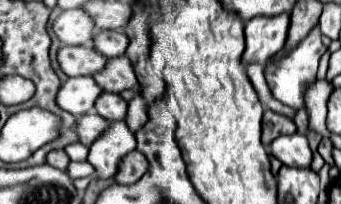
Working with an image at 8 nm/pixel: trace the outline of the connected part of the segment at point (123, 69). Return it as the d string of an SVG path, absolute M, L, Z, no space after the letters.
M125 55L117 59L107 59L105 69L101 69L99 73L93 73L91 77L103 91L109 91L109 93L121 93L125 89L137 87L133 65Z

